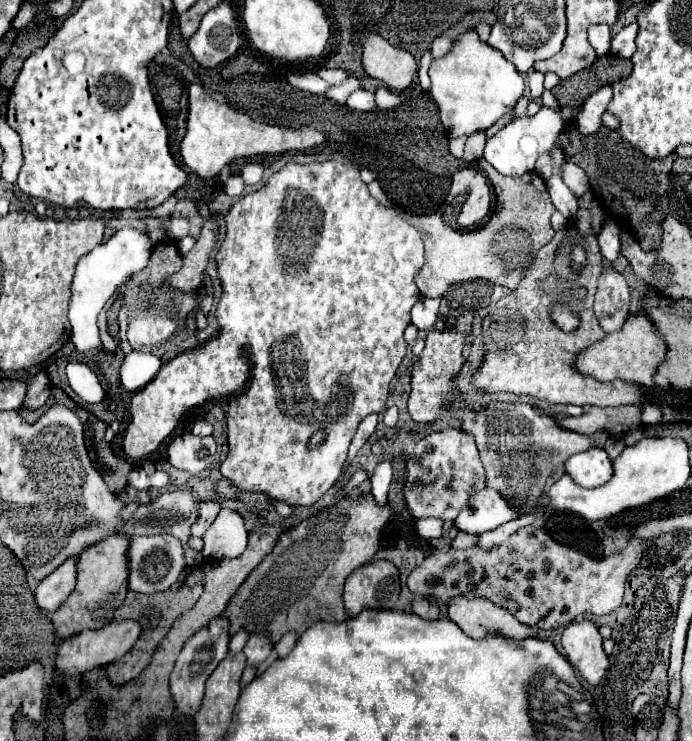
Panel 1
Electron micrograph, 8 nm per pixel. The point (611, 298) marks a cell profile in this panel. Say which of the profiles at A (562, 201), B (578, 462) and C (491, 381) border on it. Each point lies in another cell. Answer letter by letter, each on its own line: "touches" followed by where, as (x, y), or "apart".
A: apart
B: apart
C: touches (594, 303)

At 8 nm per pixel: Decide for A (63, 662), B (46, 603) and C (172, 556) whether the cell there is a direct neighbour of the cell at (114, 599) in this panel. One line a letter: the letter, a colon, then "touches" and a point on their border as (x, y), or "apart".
A: touches (85, 630)
B: touches (72, 589)
C: touches (127, 564)

